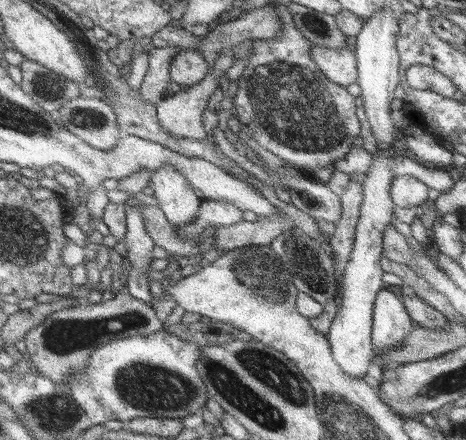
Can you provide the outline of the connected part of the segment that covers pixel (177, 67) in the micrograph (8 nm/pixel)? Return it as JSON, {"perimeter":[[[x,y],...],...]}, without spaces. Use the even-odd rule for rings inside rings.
{"perimeter":[[[183,49],[172,66],[172,77],[184,88],[190,88],[205,80],[213,70],[203,52]]]}

